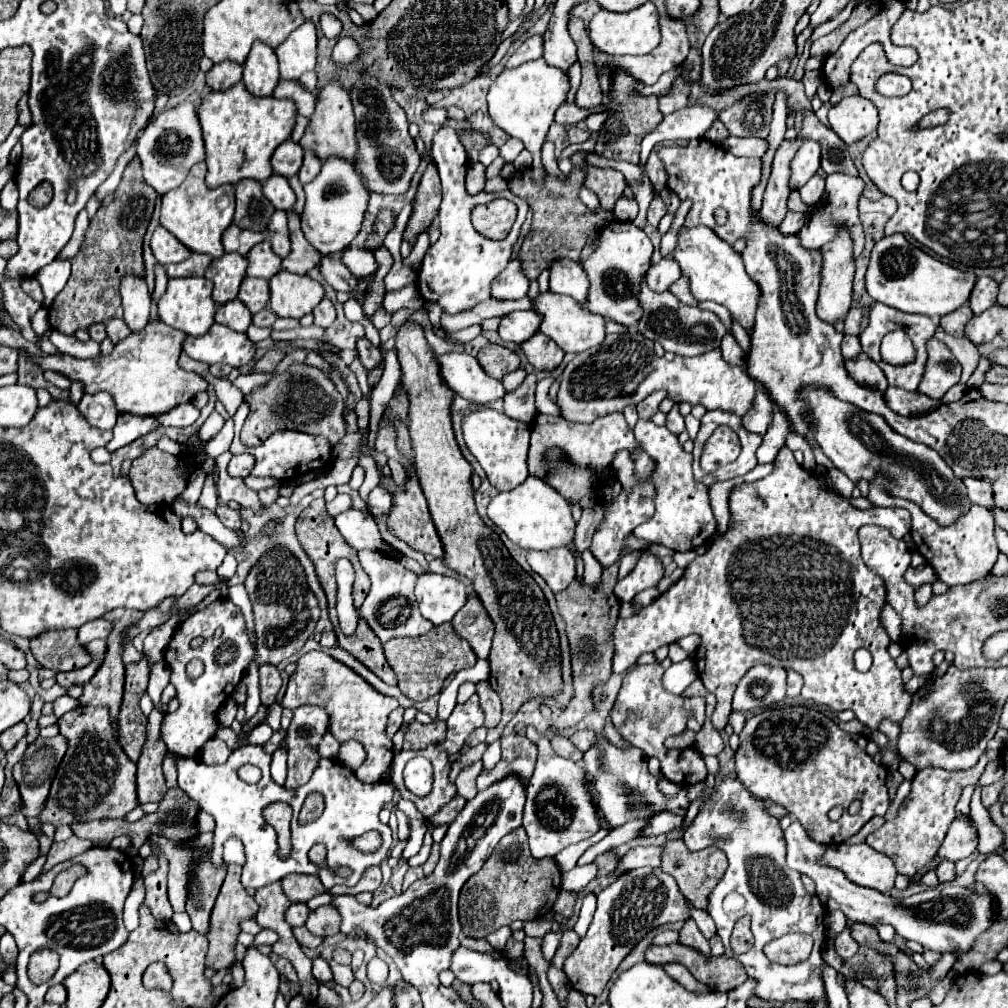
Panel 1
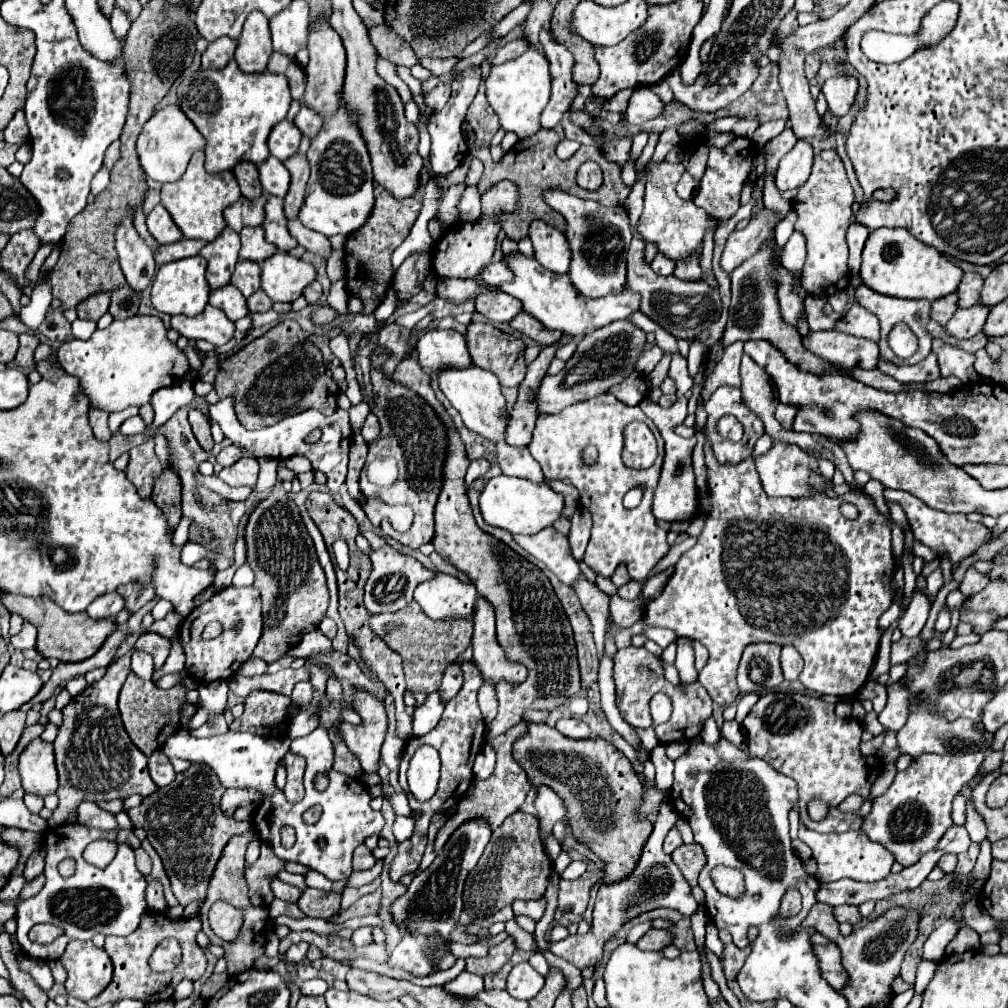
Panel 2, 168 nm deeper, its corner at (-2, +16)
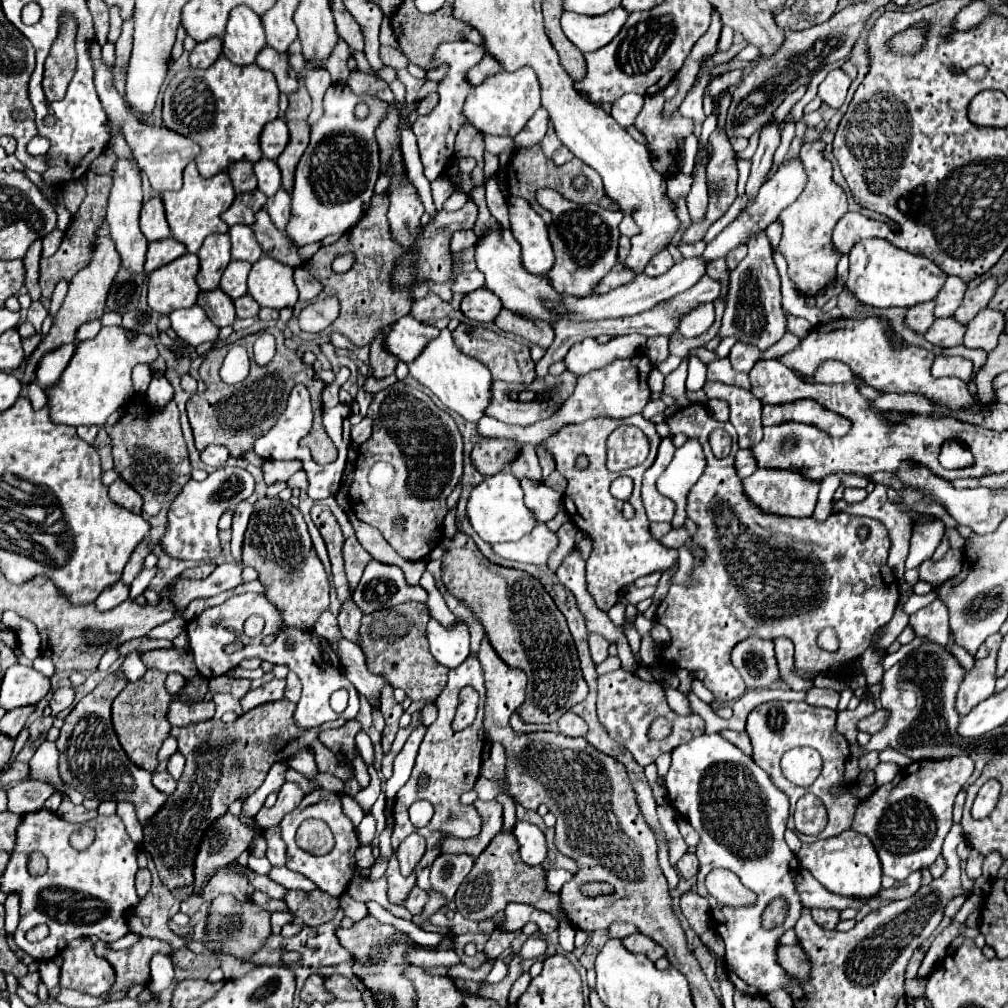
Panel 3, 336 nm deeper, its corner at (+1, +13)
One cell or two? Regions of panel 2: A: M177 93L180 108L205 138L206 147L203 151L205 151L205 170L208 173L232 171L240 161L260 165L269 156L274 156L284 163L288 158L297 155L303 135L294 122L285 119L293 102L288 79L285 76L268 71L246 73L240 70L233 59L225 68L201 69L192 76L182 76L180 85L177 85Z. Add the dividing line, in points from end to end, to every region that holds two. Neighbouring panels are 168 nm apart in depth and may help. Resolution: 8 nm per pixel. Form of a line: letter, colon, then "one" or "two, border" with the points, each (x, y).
A: two, border (284, 119), (268, 134), (266, 142), (271, 155)

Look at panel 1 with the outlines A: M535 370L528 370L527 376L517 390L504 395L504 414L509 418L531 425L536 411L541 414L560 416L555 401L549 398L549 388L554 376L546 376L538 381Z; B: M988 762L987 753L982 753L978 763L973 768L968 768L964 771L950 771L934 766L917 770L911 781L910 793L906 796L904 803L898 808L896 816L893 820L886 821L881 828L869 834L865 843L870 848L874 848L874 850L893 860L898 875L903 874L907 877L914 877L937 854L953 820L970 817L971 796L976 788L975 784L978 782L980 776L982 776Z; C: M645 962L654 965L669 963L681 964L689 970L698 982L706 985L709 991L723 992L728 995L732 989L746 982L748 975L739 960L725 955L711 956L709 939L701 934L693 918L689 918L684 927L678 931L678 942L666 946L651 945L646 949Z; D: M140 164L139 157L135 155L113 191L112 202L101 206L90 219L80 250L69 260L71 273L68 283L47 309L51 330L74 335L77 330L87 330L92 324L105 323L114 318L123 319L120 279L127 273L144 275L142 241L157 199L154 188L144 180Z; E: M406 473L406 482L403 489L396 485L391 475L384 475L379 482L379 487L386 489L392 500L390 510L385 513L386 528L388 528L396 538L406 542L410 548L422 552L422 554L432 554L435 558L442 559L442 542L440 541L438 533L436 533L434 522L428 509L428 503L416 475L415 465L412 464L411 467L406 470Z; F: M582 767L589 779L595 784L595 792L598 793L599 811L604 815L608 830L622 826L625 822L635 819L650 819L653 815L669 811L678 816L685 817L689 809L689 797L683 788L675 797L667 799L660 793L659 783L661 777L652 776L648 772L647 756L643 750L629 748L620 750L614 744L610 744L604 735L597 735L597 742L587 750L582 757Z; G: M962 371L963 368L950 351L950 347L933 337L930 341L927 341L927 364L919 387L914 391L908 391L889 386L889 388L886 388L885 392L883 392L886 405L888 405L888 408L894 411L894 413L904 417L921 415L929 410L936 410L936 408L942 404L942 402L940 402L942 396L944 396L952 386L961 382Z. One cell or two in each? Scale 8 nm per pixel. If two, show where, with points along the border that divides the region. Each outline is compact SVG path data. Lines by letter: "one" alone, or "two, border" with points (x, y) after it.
A: two, border (539, 381), (536, 384), (534, 395), (537, 410)
B: two, border (974, 785), (967, 785), (961, 791), (954, 806), (955, 818)
C: two, border (677, 942), (692, 947), (707, 958), (711, 957)
D: one
E: one
F: one
G: two, border (917, 390), (928, 395), (939, 400)

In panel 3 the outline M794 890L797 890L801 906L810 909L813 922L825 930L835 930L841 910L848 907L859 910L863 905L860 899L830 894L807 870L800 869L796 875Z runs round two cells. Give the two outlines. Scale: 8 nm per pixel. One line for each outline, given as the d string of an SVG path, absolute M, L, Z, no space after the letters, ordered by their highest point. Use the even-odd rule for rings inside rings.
M800 869L796 875L794 890L797 890L801 906L810 910L820 908L841 911L848 907L859 910L863 905L863 901L860 899L840 898L838 895L830 894L807 870Z
M813 908L813 910L810 910L813 922L817 923L818 927L825 928L825 930L835 930L840 920L839 912L837 909Z

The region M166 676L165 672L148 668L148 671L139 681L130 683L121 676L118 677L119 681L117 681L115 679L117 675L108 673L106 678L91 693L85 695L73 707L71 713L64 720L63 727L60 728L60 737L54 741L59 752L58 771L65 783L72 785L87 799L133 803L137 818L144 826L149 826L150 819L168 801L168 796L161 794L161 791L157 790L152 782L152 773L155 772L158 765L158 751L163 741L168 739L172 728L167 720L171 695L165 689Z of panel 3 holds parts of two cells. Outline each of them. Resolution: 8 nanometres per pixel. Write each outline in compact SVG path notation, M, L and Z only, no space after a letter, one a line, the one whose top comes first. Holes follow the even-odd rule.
M148 668L145 675L134 681L128 682L125 688L113 700L111 708L112 724L117 735L120 747L128 755L129 760L149 773L154 773L158 762L157 754L161 744L168 739L172 725L167 720L168 707L171 695L165 689L165 672Z
M108 673L67 715L60 728L60 737L54 741L59 752L58 771L65 783L72 785L87 799L133 803L139 822L149 826L150 819L167 804L168 796L154 787L152 774L134 765L120 747L113 729L111 708L113 700L128 682L121 676L119 681L115 677L117 675Z

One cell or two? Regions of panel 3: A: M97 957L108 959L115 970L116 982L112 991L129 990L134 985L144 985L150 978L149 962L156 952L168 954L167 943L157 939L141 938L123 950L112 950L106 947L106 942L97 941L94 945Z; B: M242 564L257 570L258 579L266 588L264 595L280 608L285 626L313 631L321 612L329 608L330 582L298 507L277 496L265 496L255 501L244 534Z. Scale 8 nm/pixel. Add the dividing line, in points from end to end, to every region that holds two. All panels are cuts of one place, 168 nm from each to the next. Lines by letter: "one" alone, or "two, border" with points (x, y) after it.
A: one
B: one

